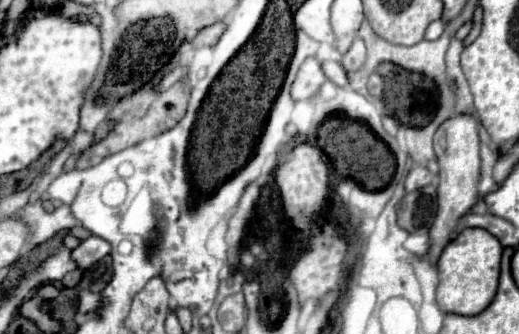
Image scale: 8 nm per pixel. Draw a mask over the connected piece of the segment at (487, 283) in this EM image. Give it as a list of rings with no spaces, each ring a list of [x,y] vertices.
[[[464,228],[452,238],[440,258],[438,258],[438,276],[440,284],[436,288],[436,302],[446,314],[462,314],[474,316],[482,312],[494,298],[500,276],[500,258],[502,246],[500,242],[484,228]]]

